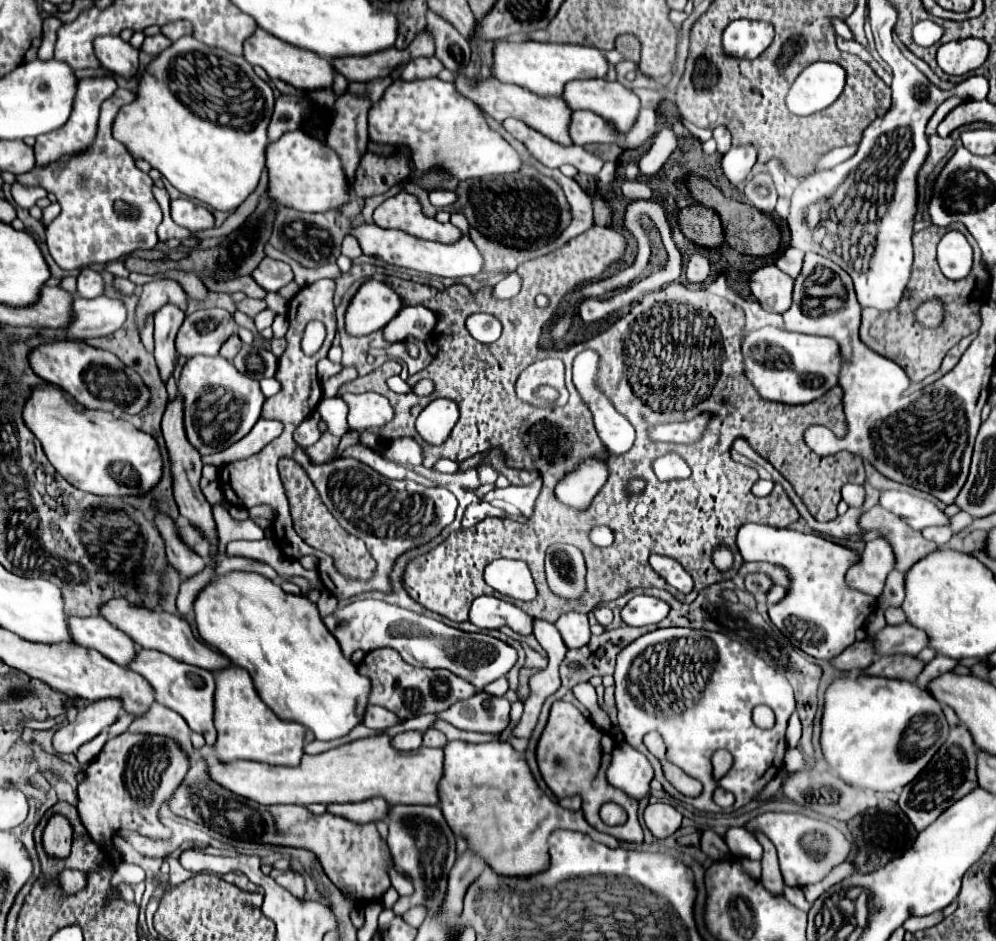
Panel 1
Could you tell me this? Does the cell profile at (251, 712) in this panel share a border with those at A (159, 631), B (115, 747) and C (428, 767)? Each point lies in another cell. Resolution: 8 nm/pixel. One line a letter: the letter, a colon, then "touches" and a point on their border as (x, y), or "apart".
A: touches (222, 670)
B: apart
C: touches (259, 761)

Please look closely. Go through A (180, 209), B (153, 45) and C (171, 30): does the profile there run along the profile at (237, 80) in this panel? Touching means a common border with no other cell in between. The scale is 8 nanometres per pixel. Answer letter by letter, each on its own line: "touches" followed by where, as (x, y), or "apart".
A: touches (200, 202)
B: touches (165, 50)
C: touches (182, 37)

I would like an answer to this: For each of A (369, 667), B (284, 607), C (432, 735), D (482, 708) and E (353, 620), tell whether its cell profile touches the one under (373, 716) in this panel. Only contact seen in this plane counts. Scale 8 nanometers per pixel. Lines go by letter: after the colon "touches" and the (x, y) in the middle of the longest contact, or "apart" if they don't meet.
A: touches (388, 710)
B: touches (364, 713)
C: apart
D: touches (395, 726)
E: apart

